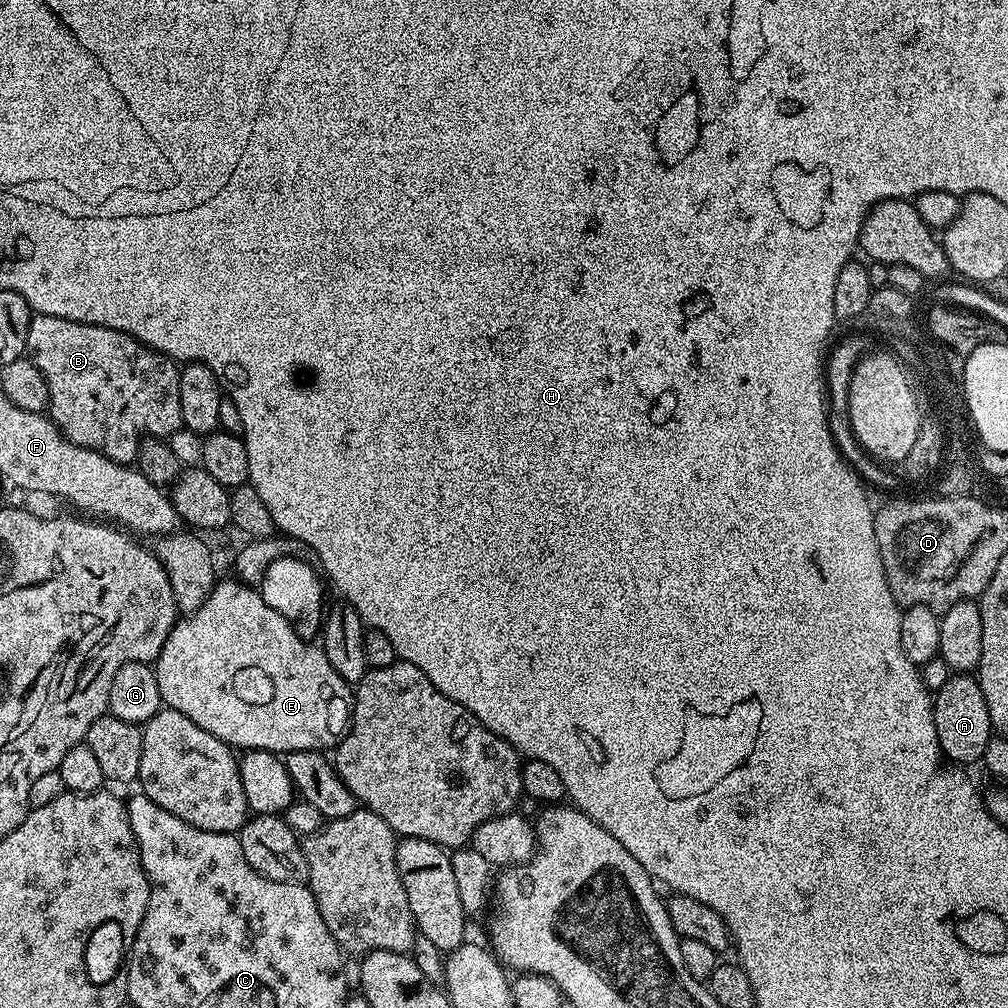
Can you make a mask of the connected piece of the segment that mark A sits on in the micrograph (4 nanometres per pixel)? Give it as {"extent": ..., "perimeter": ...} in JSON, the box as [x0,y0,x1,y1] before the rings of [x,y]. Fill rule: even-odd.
{"extent":[932,674,994,766],"perimeter":[[[952,674],[946,684],[934,692],[932,709],[941,753],[956,766],[983,761],[986,742],[990,742],[994,729],[990,710],[986,710],[986,698],[982,698],[979,679],[972,674]]]}

